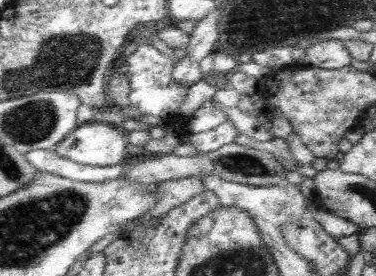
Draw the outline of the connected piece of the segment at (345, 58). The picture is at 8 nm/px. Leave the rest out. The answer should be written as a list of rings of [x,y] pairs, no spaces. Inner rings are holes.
[[[319,40],[305,48],[305,57],[299,65],[316,66],[319,69],[335,70],[351,64],[351,53],[345,49],[342,40]]]

